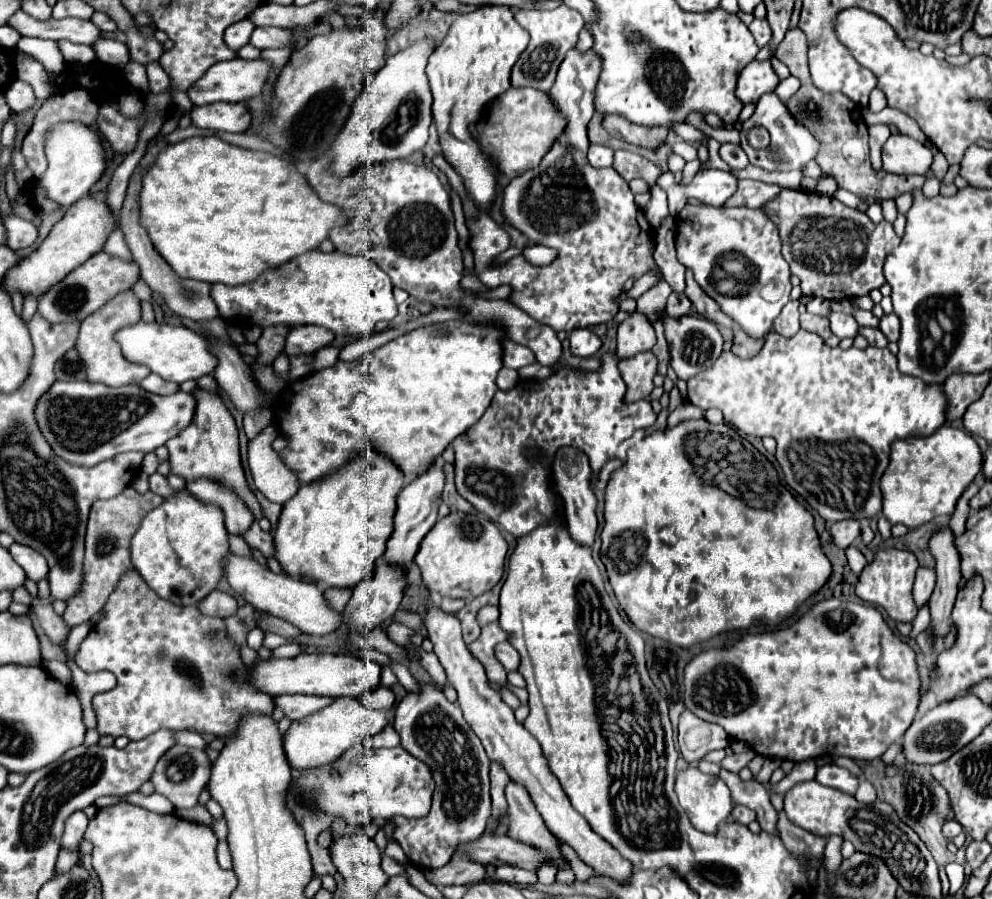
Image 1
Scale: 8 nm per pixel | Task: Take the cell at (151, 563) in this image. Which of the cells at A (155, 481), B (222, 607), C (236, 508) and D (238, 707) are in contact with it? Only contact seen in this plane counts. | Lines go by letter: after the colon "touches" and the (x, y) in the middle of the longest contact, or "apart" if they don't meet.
A: touches (172, 496)
B: touches (205, 596)
C: touches (209, 504)
D: touches (157, 594)

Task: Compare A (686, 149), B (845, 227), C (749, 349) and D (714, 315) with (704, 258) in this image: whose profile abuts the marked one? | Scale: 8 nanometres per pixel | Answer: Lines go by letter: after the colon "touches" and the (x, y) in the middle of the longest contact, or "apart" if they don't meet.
A: apart
B: touches (780, 238)
C: touches (750, 335)
D: touches (713, 298)

